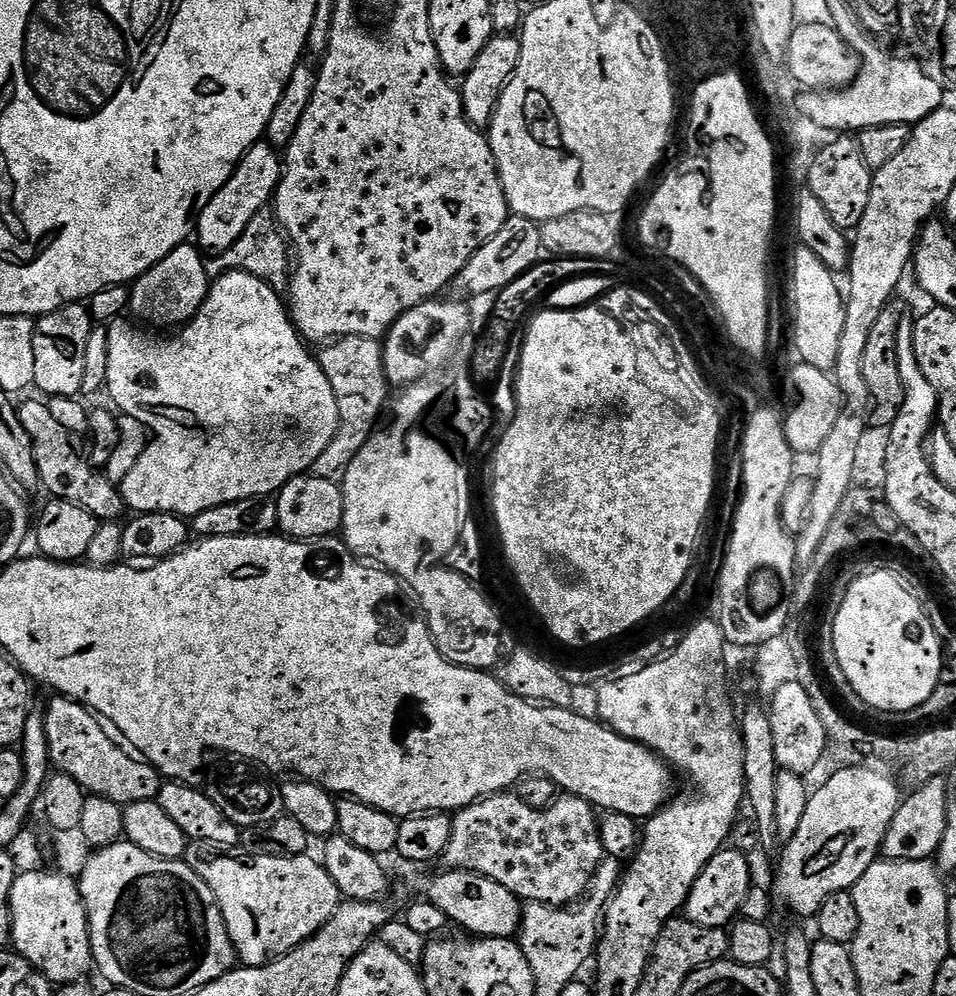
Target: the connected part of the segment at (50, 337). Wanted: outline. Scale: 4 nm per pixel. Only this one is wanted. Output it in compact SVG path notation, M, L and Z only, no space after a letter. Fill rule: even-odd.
M83 303L68 304L48 316L35 321L34 385L45 392L45 397L74 396L82 393L82 378L86 375L86 342L90 338L94 321L91 311Z

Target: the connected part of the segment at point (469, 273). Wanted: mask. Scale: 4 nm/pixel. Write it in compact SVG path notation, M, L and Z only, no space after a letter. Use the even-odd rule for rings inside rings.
M509 215L507 222L502 226L502 230L498 230L498 234L494 234L494 238L490 238L490 242L486 242L486 246L482 246L474 254L474 258L470 258L470 262L466 262L464 269L456 275L454 281L455 295L460 298L468 298L464 296L488 296L499 294L506 286L510 286L510 282L514 282L522 274L526 274L526 270L530 270L534 265L541 263L542 253L542 234L540 233L540 224L530 218L522 218L521 216Z

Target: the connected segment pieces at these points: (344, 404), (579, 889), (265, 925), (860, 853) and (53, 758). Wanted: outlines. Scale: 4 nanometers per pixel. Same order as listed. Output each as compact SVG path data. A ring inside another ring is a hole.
M341 336L335 342L325 343L319 349L318 359L326 378L330 378L330 390L334 390L338 398L340 428L330 446L318 454L318 462L312 464L310 472L313 476L340 484L346 478L346 470L350 470L350 462L358 458L358 450L362 450L377 431L380 415L386 412L389 403L390 385L384 369L384 350L381 341L370 336Z
M507 791L475 800L452 816L450 842L442 860L443 863L448 863L445 865L449 869L461 868L467 872L477 872L486 878L494 878L494 882L506 886L506 890L519 896L521 901L572 906L587 897L590 882L604 858L597 809L582 797L560 794L548 808L535 808Z
M220 854L195 865L196 873L210 886L214 898L220 903L222 918L230 934L239 963L246 968L257 968L270 960L277 960L309 940L333 914L339 910L342 897L334 878L326 871L319 859L302 856L253 856Z
M861 766L859 768L845 768L845 767L841 767L839 770L836 771L840 771L840 772L836 772L833 774L832 777L829 778L828 781L825 782L824 785L821 786L820 789L815 791L813 791L811 793L811 795L809 795L808 797L808 805L806 806L806 814L802 814L802 822L800 823L800 825L798 825L798 834L794 834L794 838L790 841L787 841L787 843L785 843L783 845L784 847L784 853L781 854L780 856L780 865L777 866L776 868L776 892L775 895L778 897L779 900L779 896L780 895L780 900L782 903L785 904L786 907L789 908L790 911L793 912L794 915L796 916L808 916L808 918L812 918L815 917L816 913L820 911L820 907L822 906L822 902L826 902L826 898L830 898L830 894L834 894L835 892L846 892L852 889L855 889L855 886L857 884L858 881L860 881L860 879L862 878L862 874L866 874L866 870L870 870L870 866L872 864L875 864L878 857L881 855L883 846L884 846L884 839L886 838L886 830L890 830L890 822L894 822L894 814L896 813L896 811L898 811L900 809L900 802L902 799L902 791L900 792L900 788L898 785L896 785L896 780L897 777L895 775L892 776L887 776L886 773L884 772L879 772L878 769L879 767L876 766Z
M59 694L51 698L53 700L44 712L44 721L48 758L56 772L65 772L70 778L77 780L85 792L110 802L118 802L121 806L156 800L159 797L162 777L153 764L137 758L127 747L119 748L108 737L109 729L102 723L101 717L91 708Z

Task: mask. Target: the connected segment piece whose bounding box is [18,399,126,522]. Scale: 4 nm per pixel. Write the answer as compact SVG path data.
M40 400L26 401L24 405L19 405L18 411L22 426L30 434L33 443L43 491L48 491L49 497L74 502L74 506L90 510L90 514L94 514L98 521L119 521L120 515L126 512L121 489L108 481L107 475L89 459L90 448L85 437L63 428L54 419L54 414L50 414L47 403Z

